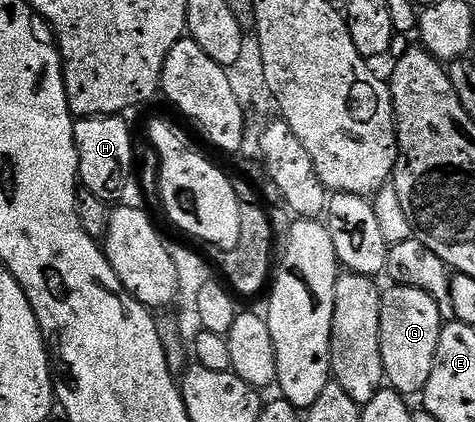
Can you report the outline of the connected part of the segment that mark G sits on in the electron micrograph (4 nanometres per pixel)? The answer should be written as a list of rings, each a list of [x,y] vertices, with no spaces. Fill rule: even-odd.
[[[392,284],[391,289],[384,288],[381,293],[381,363],[386,384],[396,393],[404,395],[422,394],[425,383],[429,383],[429,371],[433,371],[433,359],[437,355],[437,339],[441,339],[441,331],[445,324],[437,303],[425,291],[417,291],[417,287]]]

